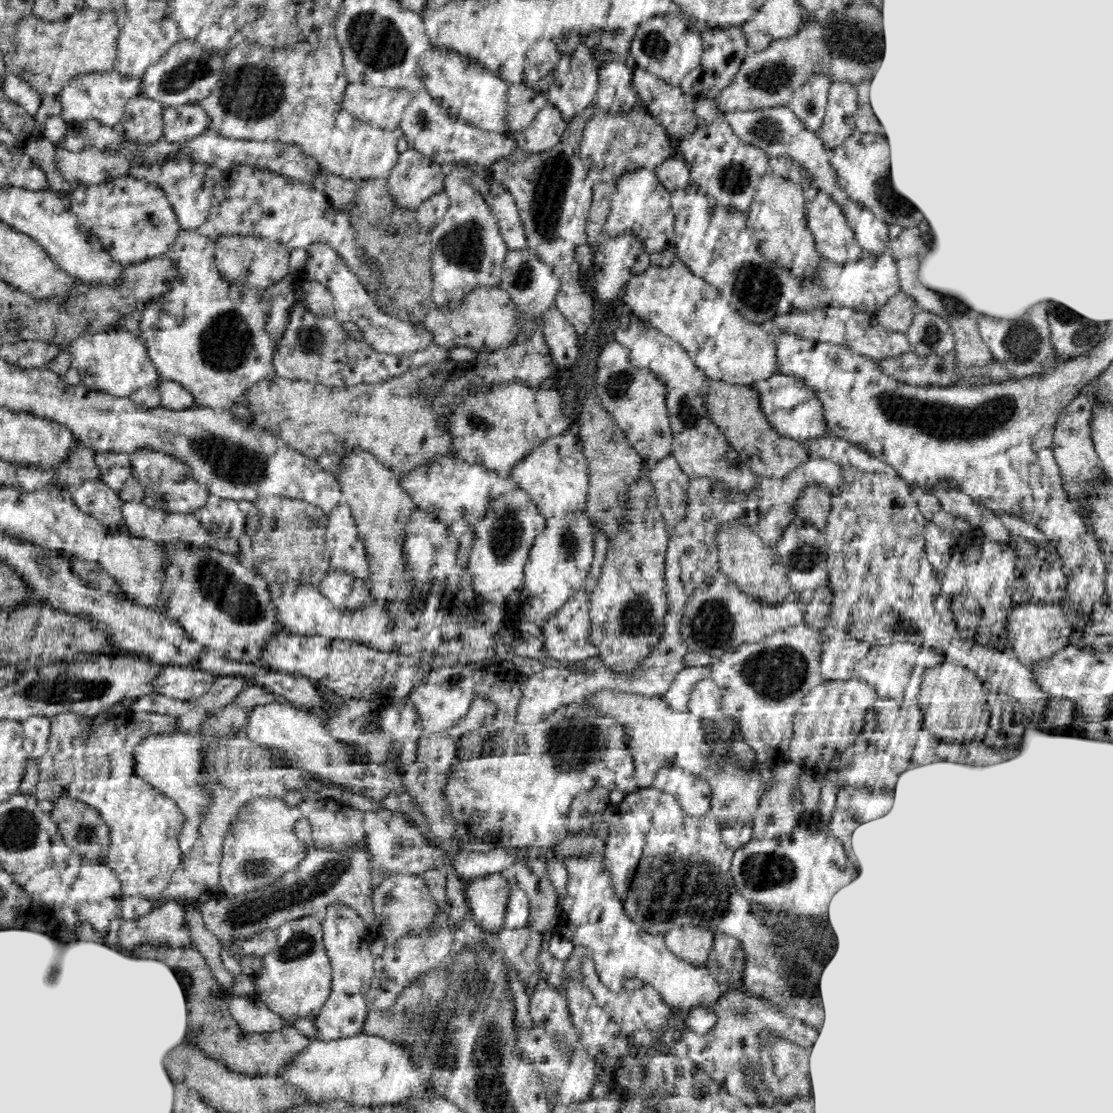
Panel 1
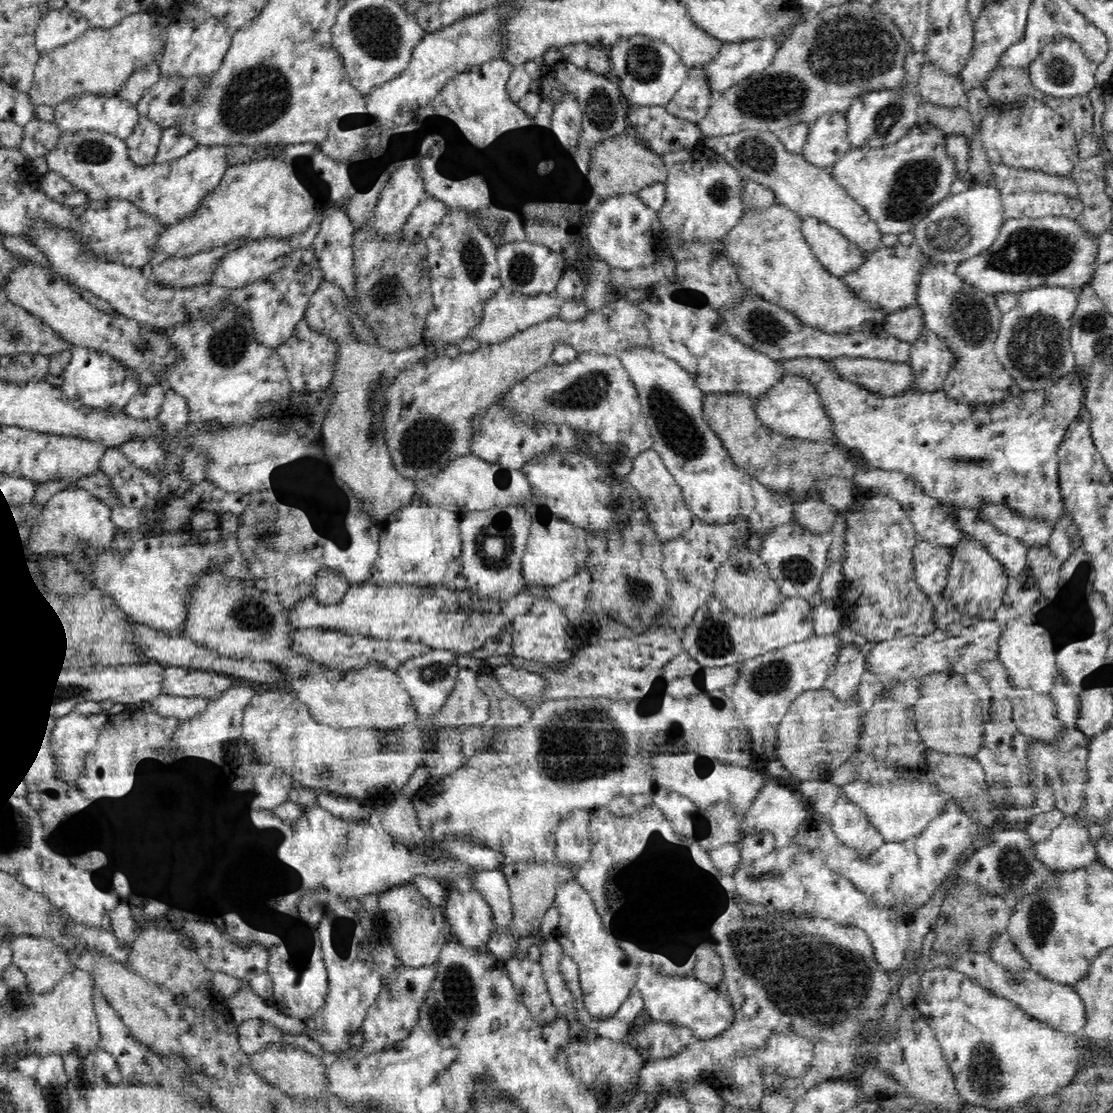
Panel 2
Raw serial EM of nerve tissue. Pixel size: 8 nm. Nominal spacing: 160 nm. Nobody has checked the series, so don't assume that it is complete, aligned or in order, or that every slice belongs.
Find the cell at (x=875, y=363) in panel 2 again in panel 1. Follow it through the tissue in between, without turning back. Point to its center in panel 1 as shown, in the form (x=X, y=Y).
(x=921, y=370)

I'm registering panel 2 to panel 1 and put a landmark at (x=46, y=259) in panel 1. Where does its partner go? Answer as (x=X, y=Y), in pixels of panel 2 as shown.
(x=52, y=270)

